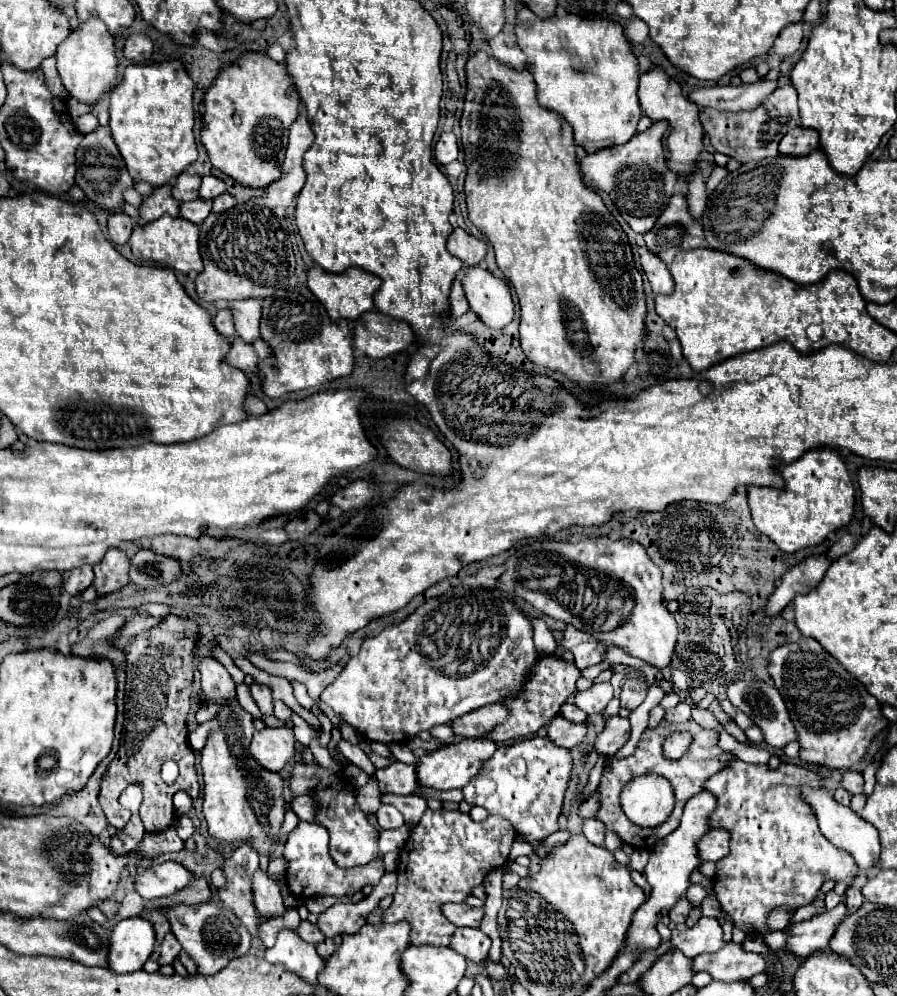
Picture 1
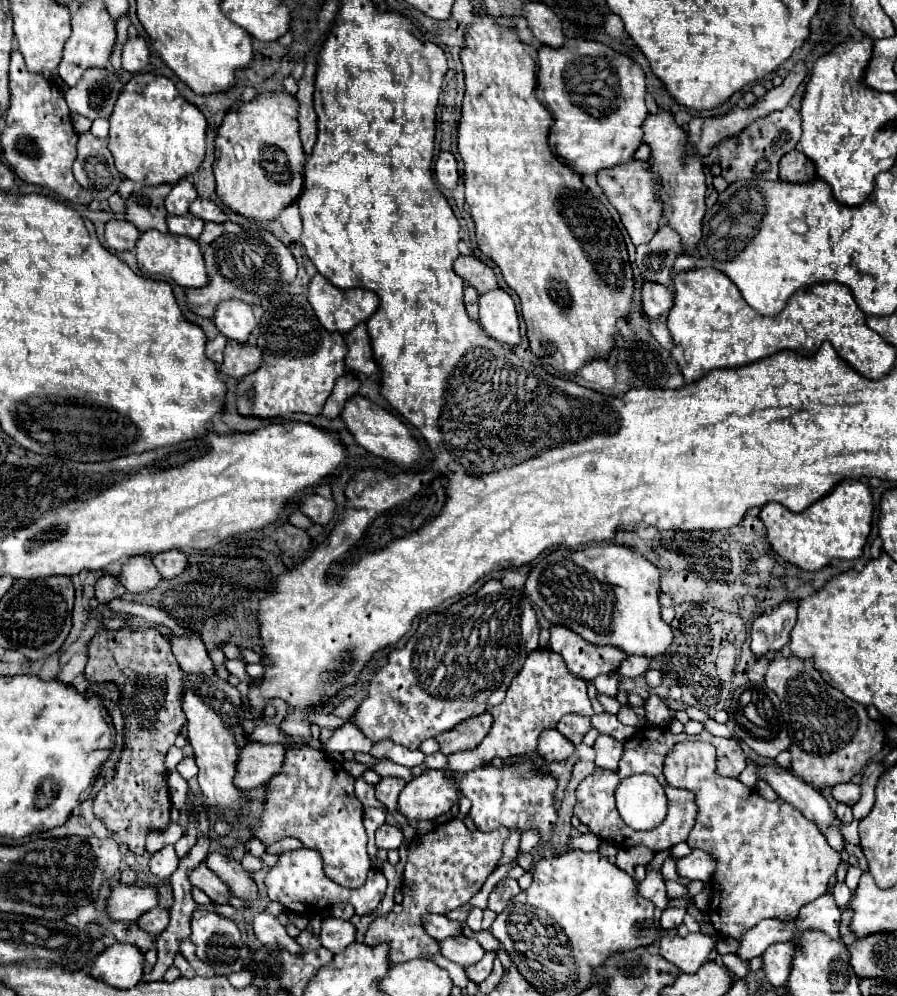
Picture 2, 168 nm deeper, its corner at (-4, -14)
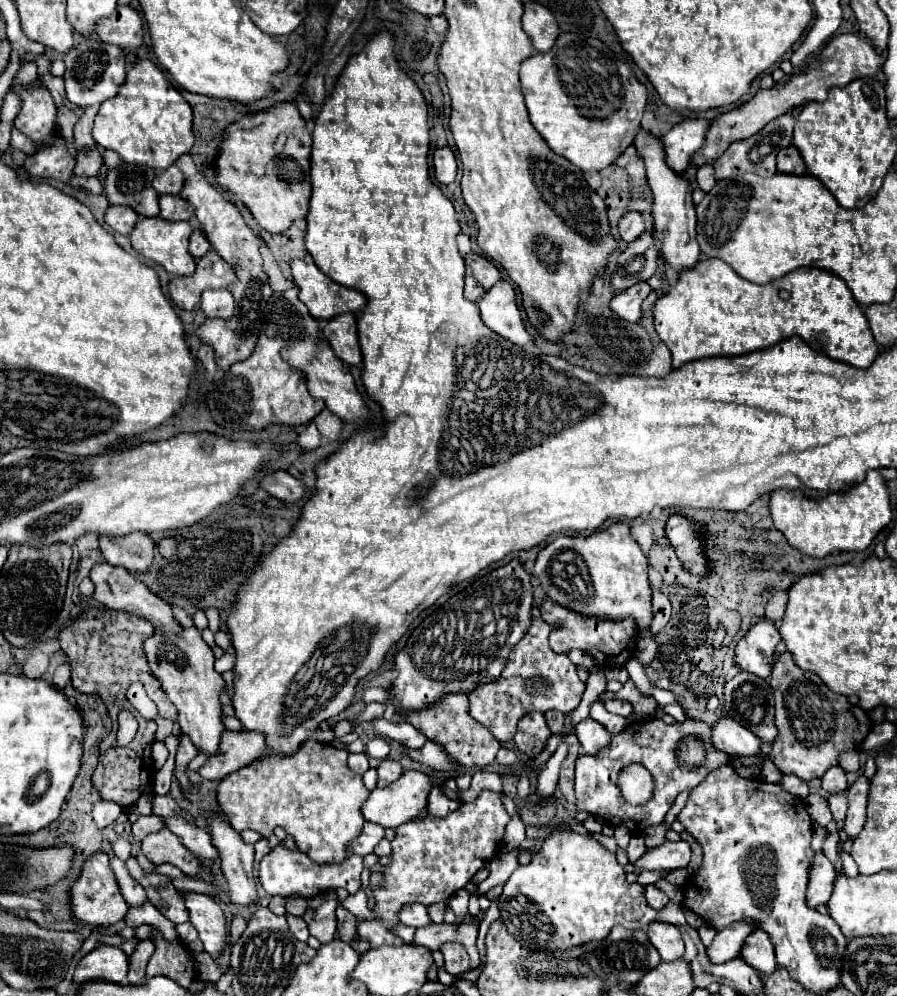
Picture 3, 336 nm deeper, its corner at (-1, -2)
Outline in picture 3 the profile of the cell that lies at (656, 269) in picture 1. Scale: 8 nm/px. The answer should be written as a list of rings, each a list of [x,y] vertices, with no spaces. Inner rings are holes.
[[[637,282],[629,290],[613,296],[609,302],[609,308],[619,318],[627,322],[637,322],[641,318],[641,302],[647,298],[649,292],[651,292],[651,286],[647,282]]]

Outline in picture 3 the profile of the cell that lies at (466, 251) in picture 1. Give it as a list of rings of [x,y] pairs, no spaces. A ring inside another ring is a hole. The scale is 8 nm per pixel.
[[[469,252],[469,254],[465,256],[465,264],[467,264],[467,268],[471,270],[471,274],[477,278],[477,282],[479,282],[485,290],[489,290],[497,280],[501,280],[501,274],[499,274],[499,270],[495,268],[495,264],[493,264],[491,260],[487,260],[485,256],[481,256],[481,254]]]

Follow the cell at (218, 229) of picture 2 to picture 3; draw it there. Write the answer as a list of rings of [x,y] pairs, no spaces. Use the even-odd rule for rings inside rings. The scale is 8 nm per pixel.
[[[195,228],[195,230],[193,230],[193,234],[191,234],[189,254],[193,254],[195,258],[201,258],[203,254],[207,254],[207,252],[209,252],[209,248],[211,248],[211,244],[207,242],[205,234],[203,234],[199,228]]]

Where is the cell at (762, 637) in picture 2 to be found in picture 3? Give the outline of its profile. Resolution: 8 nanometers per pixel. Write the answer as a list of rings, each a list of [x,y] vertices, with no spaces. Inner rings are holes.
[[[761,620],[739,640],[735,648],[735,664],[743,672],[751,672],[759,678],[771,676],[775,646],[781,642],[777,626],[769,620]]]

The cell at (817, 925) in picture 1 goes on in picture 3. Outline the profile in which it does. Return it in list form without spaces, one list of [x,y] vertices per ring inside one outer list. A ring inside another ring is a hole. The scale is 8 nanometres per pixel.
[[[755,930],[753,936],[749,936],[749,940],[745,940],[745,944],[741,946],[741,958],[749,966],[753,966],[757,972],[763,972],[763,974],[775,972],[775,968],[777,968],[773,944],[771,944],[769,936],[761,930]]]

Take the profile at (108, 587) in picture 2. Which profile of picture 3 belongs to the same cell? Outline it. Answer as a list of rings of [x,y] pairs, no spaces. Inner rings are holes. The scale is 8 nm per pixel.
[[[101,562],[101,564],[95,564],[91,568],[91,574],[89,578],[93,580],[95,584],[95,592],[93,592],[93,598],[97,602],[101,602],[103,606],[107,608],[113,608],[113,610],[125,610],[125,612],[135,612],[137,616],[143,616],[147,618],[151,624],[155,624],[155,628],[163,628],[163,630],[173,630],[177,632],[179,630],[179,622],[175,620],[173,612],[171,612],[171,606],[167,602],[163,602],[159,596],[155,596],[141,580],[137,580],[127,568],[121,568],[121,566],[111,566],[107,562]]]

